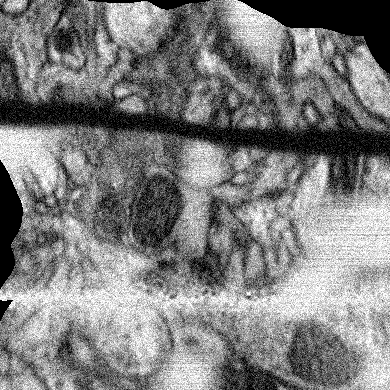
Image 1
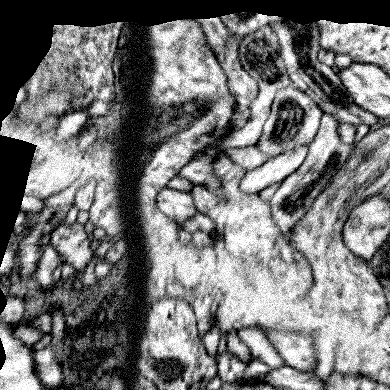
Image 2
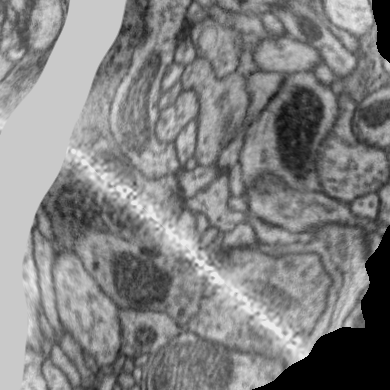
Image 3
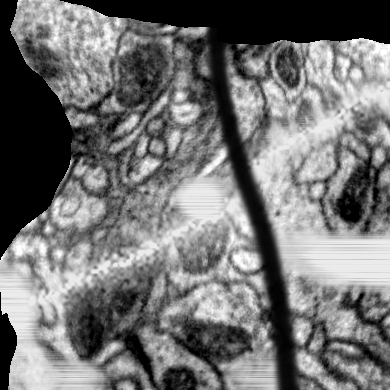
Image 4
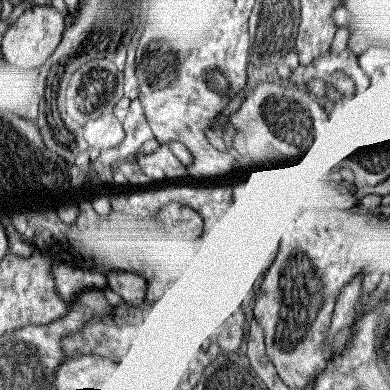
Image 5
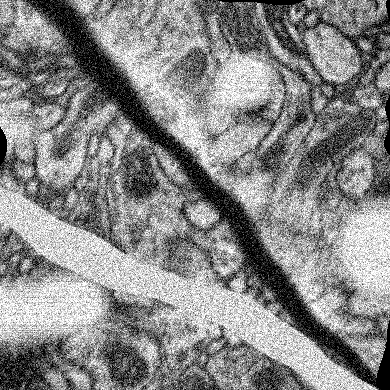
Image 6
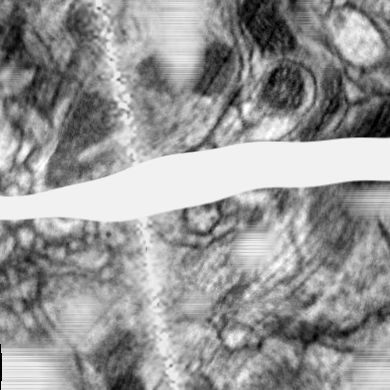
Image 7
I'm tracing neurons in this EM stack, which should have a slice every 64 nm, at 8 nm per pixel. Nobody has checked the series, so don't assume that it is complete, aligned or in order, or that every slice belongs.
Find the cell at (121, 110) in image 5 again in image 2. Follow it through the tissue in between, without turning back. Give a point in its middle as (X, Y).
(245, 157)

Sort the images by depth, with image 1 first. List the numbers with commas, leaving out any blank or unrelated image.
1, 3, 4, 2, 6, 7, 5

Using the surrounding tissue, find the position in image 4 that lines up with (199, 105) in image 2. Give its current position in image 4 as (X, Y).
(244, 114)

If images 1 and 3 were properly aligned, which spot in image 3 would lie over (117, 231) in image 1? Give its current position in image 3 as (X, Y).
(86, 210)

